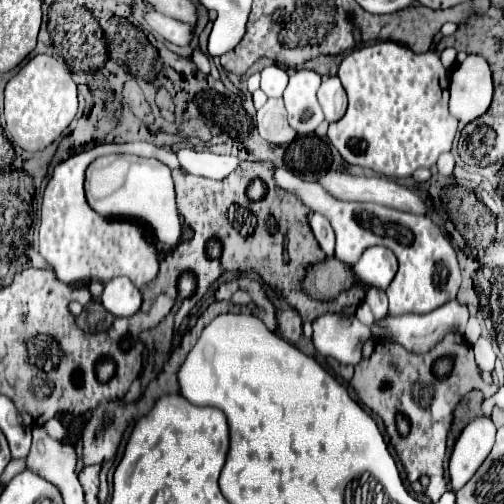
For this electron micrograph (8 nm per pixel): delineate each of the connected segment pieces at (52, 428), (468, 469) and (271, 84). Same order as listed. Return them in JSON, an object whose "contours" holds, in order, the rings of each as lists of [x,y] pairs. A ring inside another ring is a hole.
{"contours":[[[[57,417],[51,419],[51,421],[47,421],[45,427],[47,427],[47,431],[49,431],[49,435],[51,435],[53,439],[63,441],[63,439],[67,437],[67,427],[63,427],[63,423],[61,423]]],[[[477,417],[467,423],[455,441],[449,459],[449,479],[453,491],[459,491],[479,469],[495,443],[495,425],[489,417]]],[[[271,65],[261,71],[261,89],[267,93],[267,97],[281,97],[285,87],[287,87],[287,73],[281,67]]]]}

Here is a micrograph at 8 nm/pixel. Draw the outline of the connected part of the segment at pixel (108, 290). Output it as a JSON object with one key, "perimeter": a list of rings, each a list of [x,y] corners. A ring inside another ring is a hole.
{"perimeter":[[[127,277],[111,279],[103,285],[105,285],[105,289],[103,289],[101,303],[109,313],[113,313],[117,317],[129,317],[139,311],[141,293]]]}

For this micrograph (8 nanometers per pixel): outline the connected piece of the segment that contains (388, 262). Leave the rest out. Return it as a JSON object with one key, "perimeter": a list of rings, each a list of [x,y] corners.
{"perimeter":[[[369,247],[353,271],[365,285],[387,289],[397,273],[397,259],[385,247]]]}

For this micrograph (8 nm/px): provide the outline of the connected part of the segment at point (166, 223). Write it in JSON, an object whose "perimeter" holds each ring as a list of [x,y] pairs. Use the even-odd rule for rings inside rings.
{"perimeter":[[[137,155],[99,157],[87,167],[85,195],[89,205],[103,217],[123,217],[147,223],[163,243],[177,243],[181,237],[171,171],[157,159],[143,159]]]}

